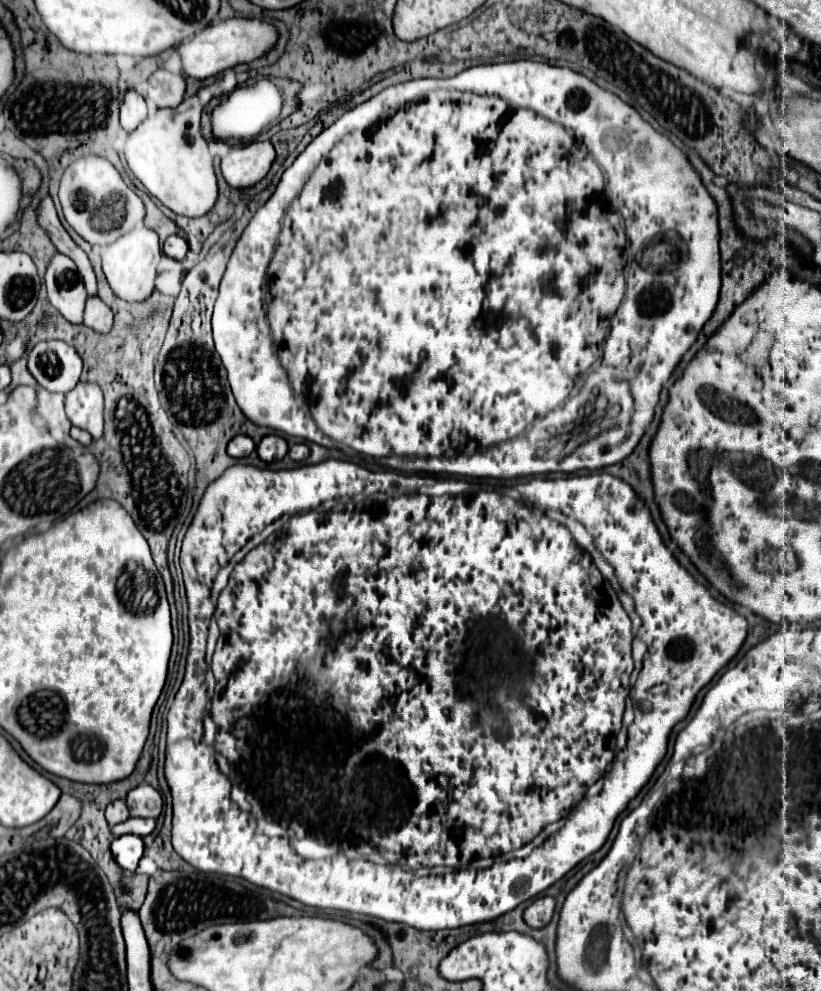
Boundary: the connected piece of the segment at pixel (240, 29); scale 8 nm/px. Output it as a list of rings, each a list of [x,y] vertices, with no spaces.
[[[226,18],[216,24],[206,26],[202,32],[190,36],[190,40],[184,40],[178,50],[182,56],[182,66],[186,76],[194,78],[208,78],[222,70],[234,68],[238,64],[250,64],[258,58],[262,58],[266,52],[274,48],[278,40],[278,30],[258,18]]]

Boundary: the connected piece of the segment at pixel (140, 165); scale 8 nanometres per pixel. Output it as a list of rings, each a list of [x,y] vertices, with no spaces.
[[[198,96],[186,98],[178,108],[162,108],[132,132],[124,150],[128,166],[144,188],[166,208],[188,218],[208,214],[218,198],[214,162],[200,134],[200,116],[202,104]]]

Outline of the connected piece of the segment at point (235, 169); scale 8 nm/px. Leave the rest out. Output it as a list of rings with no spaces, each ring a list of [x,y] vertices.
[[[250,142],[244,148],[242,146],[232,148],[230,154],[226,158],[222,158],[220,168],[222,168],[222,174],[224,174],[226,182],[232,188],[250,188],[250,186],[258,184],[268,174],[274,158],[276,158],[276,152],[274,152],[274,146],[270,142]]]

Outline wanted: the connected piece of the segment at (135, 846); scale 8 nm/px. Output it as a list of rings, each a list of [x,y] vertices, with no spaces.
[[[126,834],[112,840],[112,854],[122,870],[134,872],[138,866],[138,860],[142,858],[142,850],[144,850],[144,844],[140,836]]]

